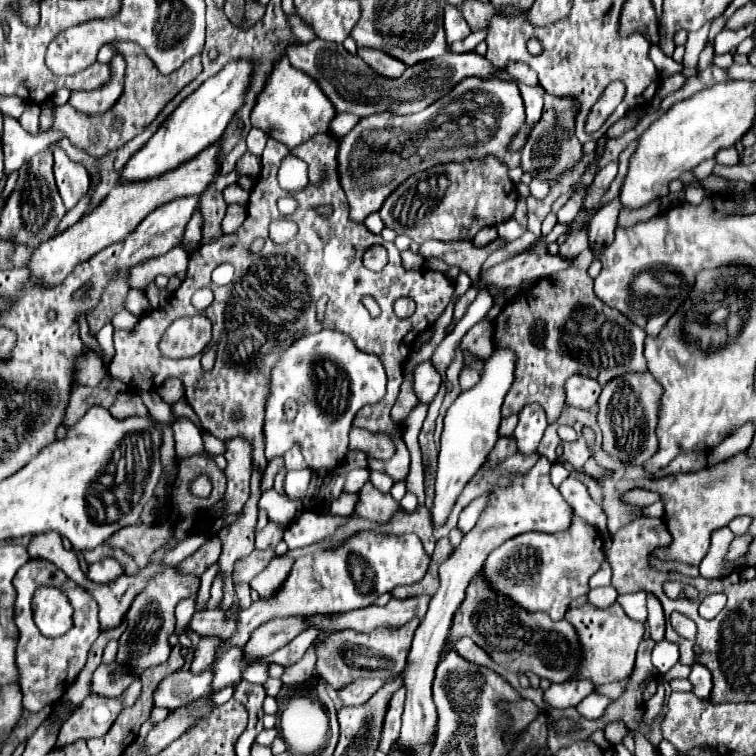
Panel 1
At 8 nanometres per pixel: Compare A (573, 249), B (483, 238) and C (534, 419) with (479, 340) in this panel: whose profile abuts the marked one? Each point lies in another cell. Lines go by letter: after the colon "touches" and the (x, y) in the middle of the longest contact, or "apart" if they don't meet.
A: apart
B: apart
C: apart

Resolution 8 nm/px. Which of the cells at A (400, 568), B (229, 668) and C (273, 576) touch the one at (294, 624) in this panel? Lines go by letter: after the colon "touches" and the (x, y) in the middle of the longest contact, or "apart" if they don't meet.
A: touches (268, 620)
B: touches (243, 656)
C: apart

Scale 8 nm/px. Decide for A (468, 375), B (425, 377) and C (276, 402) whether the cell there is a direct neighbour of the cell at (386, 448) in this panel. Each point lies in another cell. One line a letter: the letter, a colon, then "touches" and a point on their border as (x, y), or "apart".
A: apart
B: apart
C: touches (348, 438)

